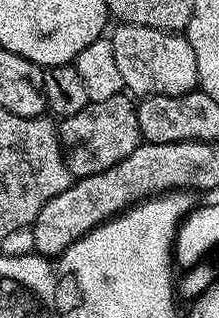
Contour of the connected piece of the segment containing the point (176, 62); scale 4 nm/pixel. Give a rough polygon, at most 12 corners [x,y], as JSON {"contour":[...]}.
{"contour":[[118,23],[115,62],[134,97],[198,91],[185,34]]}

